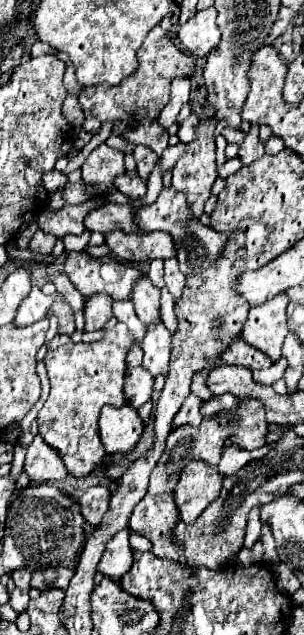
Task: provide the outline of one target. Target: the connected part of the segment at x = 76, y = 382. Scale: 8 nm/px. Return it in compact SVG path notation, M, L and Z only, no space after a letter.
M122 322L104 334L102 340L74 344L72 340L56 350L48 350L44 364L50 376L50 396L38 412L38 434L54 448L66 470L74 476L84 476L102 464L104 446L98 436L98 416L104 404L122 406L124 400L124 376L126 354L130 352L134 338Z

